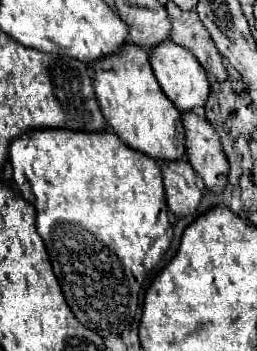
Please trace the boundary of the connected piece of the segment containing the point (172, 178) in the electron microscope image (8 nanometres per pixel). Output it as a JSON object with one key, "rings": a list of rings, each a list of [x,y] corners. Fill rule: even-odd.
{"rings":[[[167,161],[161,163],[163,183],[165,183],[165,197],[171,213],[175,215],[189,215],[197,209],[201,191],[195,185],[195,171],[193,167],[181,161]]]}

